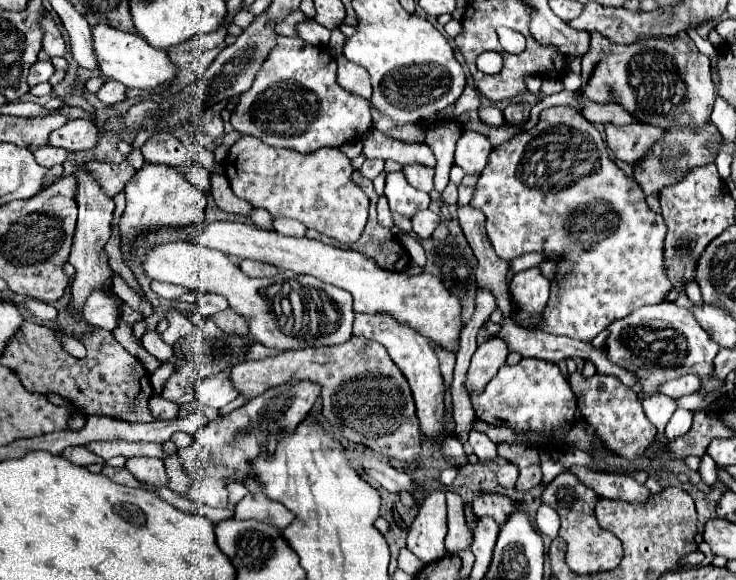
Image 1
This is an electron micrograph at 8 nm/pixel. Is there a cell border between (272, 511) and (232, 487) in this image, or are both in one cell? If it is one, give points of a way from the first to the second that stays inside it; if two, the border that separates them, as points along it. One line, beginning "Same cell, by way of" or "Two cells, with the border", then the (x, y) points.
Two cells, with the border (234, 508), (249, 493)

